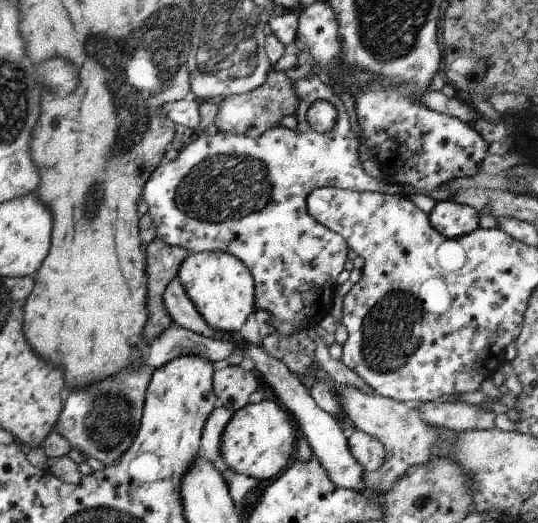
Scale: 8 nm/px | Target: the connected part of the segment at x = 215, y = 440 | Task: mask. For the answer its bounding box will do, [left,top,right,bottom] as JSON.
[200,405,237,483]

